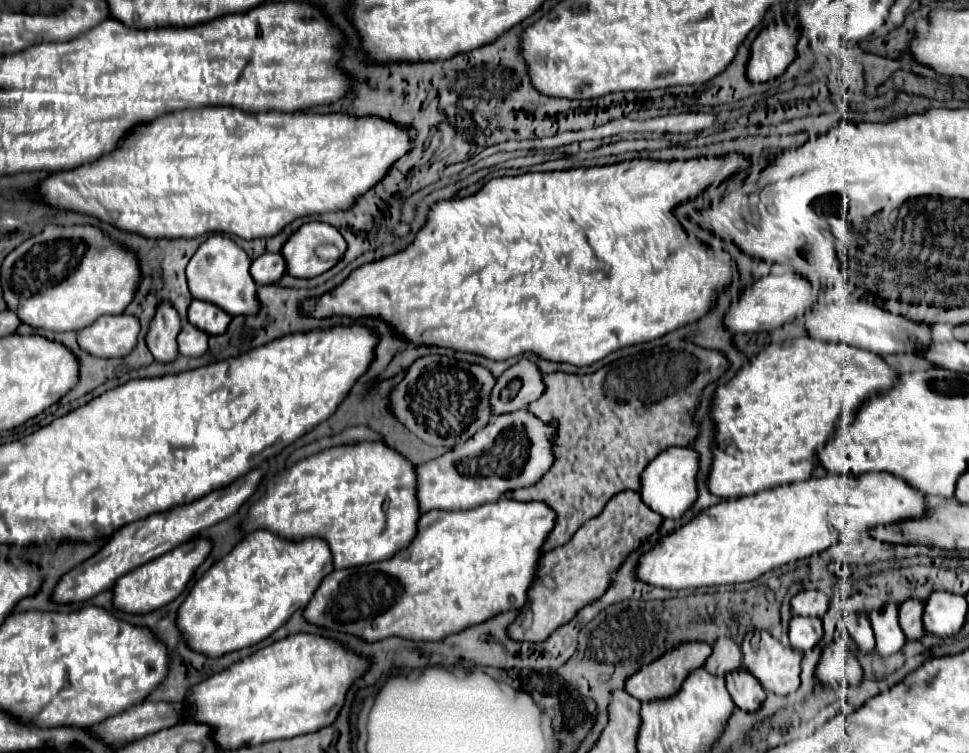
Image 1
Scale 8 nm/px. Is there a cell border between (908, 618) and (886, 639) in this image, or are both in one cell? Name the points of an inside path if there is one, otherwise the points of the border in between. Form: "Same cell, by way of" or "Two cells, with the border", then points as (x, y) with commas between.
Two cells, with the border (898, 605), (899, 626), (901, 627), (903, 634), (905, 635), (906, 641)

